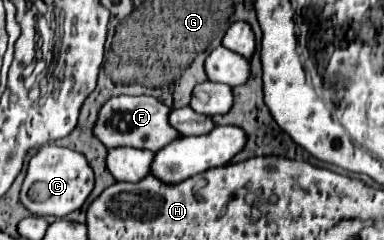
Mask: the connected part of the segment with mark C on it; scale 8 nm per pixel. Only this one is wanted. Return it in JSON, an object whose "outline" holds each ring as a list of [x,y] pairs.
{"outline":[[[43,145],[29,161],[27,177],[21,187],[21,201],[35,215],[65,217],[67,213],[79,209],[85,203],[93,187],[95,173],[81,153],[59,145]]]}

